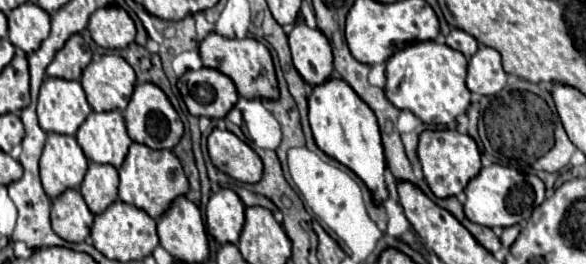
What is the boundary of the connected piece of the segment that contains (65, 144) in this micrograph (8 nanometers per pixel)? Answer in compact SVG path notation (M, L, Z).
M47 133L39 167L43 189L55 199L65 189L77 189L81 185L87 173L87 157L73 135Z

